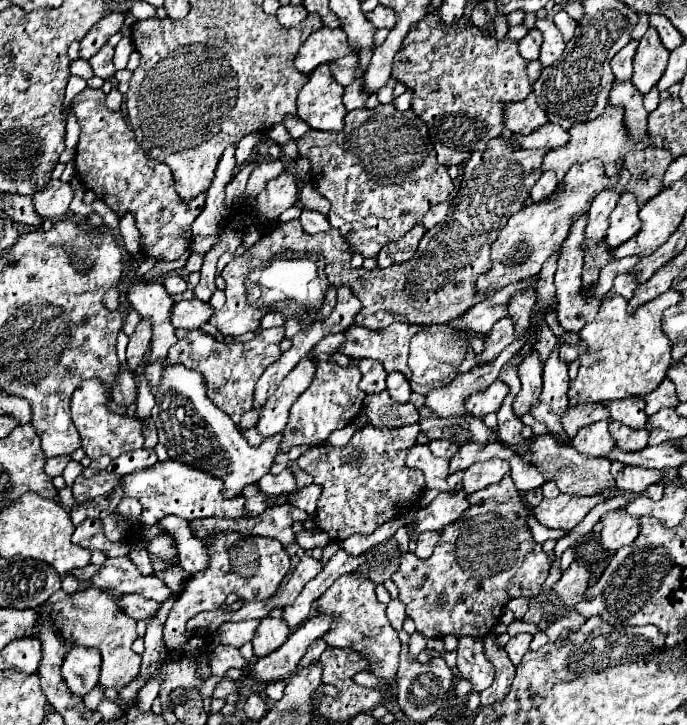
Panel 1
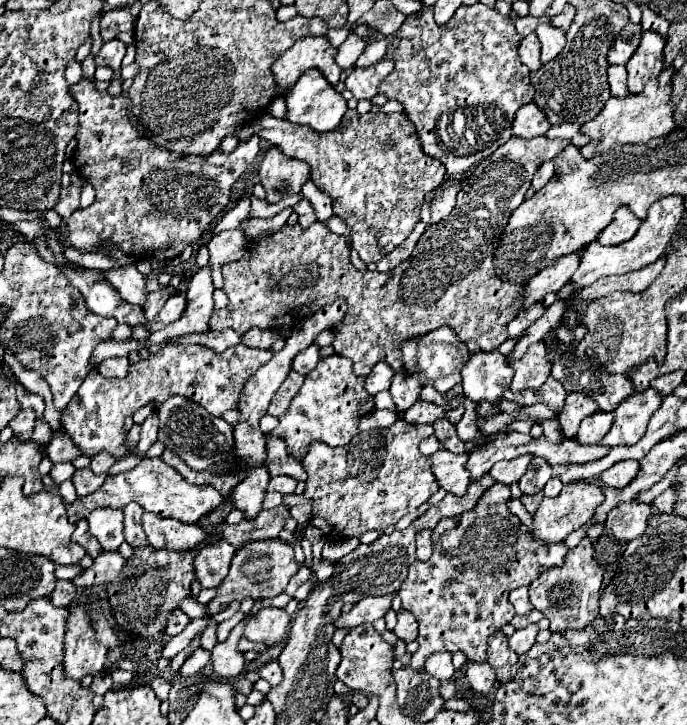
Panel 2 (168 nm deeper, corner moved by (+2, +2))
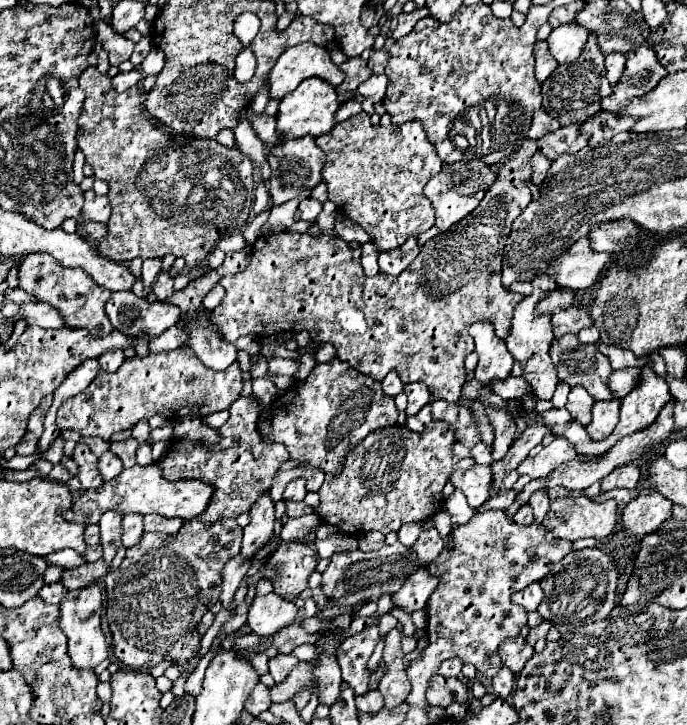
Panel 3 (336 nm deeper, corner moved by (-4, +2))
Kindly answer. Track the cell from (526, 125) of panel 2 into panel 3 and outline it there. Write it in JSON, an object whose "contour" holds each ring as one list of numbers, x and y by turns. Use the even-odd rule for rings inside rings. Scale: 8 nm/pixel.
{"contour":[[536,110,534,112,534,118,532,118,532,126,530,126,530,132,528,132,528,138,530,140,538,140,554,130,558,130,560,124,558,120,554,120,552,116,548,116,544,110]]}

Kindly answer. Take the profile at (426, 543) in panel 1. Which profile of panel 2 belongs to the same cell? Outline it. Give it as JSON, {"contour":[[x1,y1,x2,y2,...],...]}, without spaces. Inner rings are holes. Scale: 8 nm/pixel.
{"contour":[[420,530,416,534,416,558,418,560,428,560,432,554,432,542,430,542,432,530]]}

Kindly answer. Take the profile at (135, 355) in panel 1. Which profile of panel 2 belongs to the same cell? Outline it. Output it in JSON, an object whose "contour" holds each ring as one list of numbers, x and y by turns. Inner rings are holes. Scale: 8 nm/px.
{"contour":[[166,288,166,290,160,290,160,292,152,292,152,294,148,296,148,300,146,300,146,304,144,304,144,318,146,318,146,322,152,322,152,320,158,316,158,312,160,312,162,306,164,306,164,302,166,302,172,294,174,294,174,290,172,290,172,288]]}

